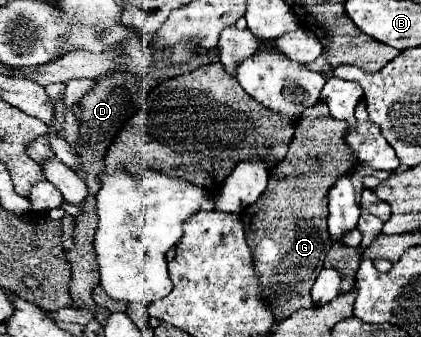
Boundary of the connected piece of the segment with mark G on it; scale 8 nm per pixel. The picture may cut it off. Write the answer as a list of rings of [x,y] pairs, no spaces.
[[[320,100],[306,108],[298,120],[294,140],[290,142],[284,160],[270,170],[266,192],[240,214],[246,228],[246,242],[254,258],[262,300],[268,302],[278,320],[290,318],[300,308],[314,306],[310,288],[318,278],[332,244],[326,224],[326,192],[338,176],[350,174],[356,166],[354,154],[342,138],[344,132],[346,122],[334,120],[326,104]]]

